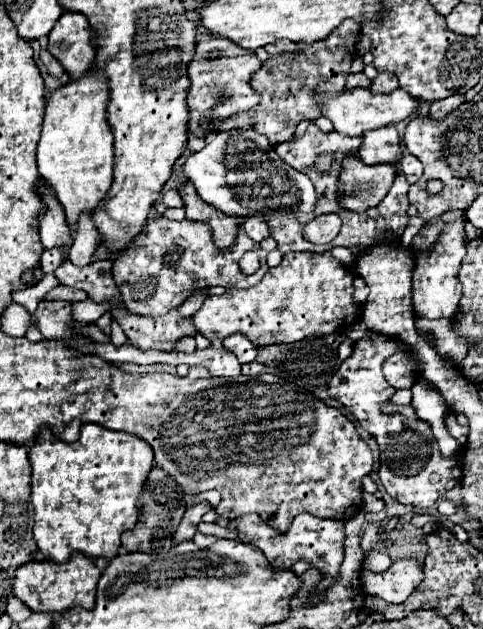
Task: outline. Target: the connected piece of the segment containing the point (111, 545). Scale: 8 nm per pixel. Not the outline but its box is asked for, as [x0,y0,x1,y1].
[30,423,154,561]

